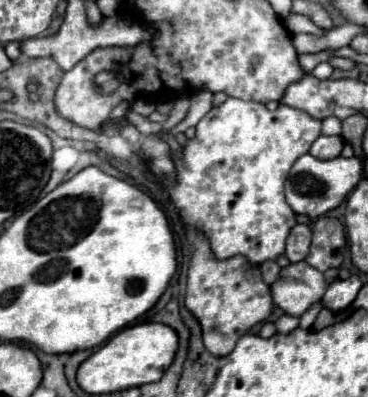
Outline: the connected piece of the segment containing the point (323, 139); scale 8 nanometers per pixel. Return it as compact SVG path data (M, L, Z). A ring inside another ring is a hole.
M319 136L313 142L309 152L321 160L331 160L331 158L335 158L335 150L337 150L337 154L343 150L343 148L335 148L335 142L345 142L345 140L343 140L343 136Z

